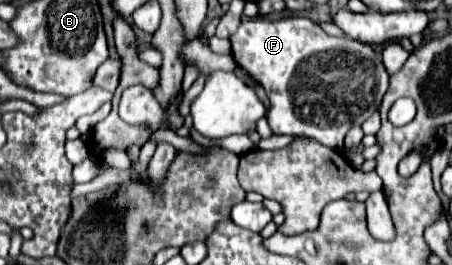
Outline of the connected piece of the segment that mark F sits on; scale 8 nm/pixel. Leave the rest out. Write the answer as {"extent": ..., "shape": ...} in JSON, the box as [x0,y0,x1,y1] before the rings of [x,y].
{"extent":[230,17,388,149],"shape":[[[308,17],[246,19],[230,43],[236,63],[264,87],[270,99],[268,123],[274,135],[304,135],[342,149],[348,129],[362,125],[380,107],[388,89],[388,73],[370,45],[330,37]]]}

